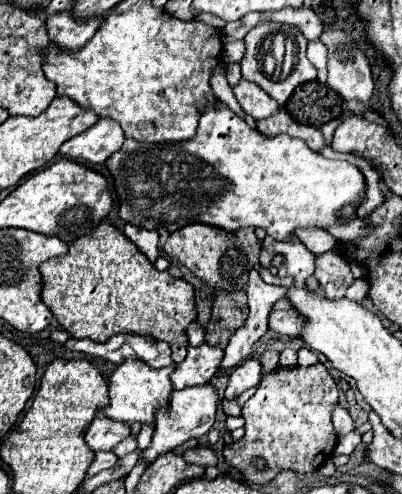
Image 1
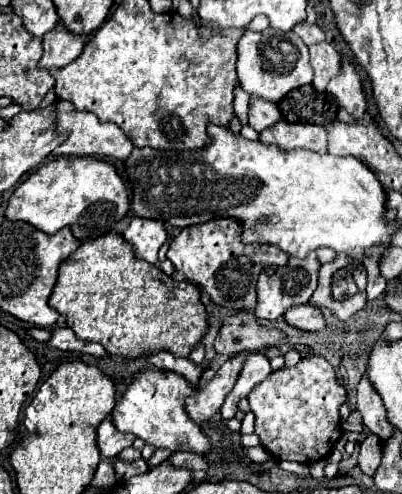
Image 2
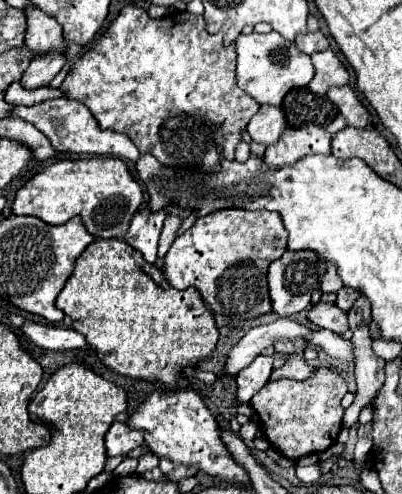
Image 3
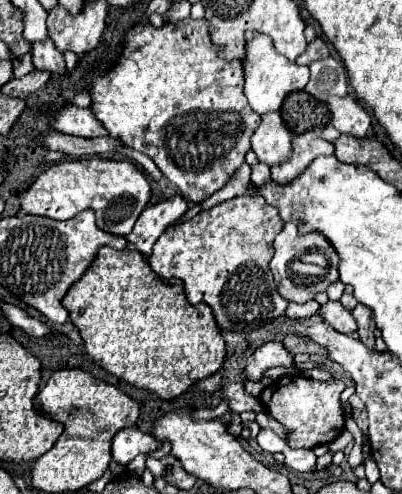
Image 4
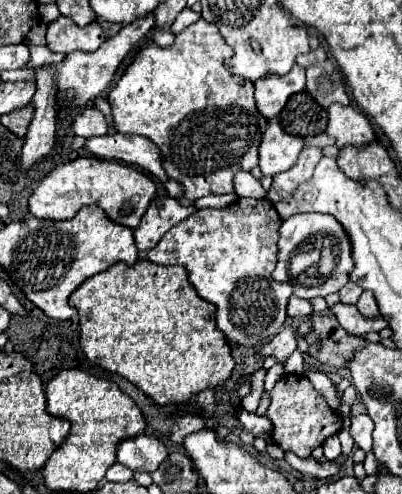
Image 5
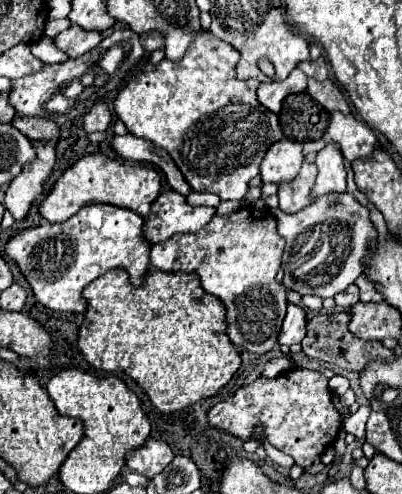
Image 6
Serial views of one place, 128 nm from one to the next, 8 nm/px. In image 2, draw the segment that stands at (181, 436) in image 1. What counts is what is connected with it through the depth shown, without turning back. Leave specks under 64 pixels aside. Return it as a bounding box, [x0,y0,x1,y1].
[188,350,252,424]

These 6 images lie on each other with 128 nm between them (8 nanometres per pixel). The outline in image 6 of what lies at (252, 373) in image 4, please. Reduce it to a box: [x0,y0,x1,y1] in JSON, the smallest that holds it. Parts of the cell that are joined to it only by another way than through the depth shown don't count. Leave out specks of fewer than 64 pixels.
[278,304,306,346]

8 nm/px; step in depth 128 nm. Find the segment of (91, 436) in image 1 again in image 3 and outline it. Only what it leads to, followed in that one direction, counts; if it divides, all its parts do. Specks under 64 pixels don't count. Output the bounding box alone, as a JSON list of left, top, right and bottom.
[106,420,144,456]

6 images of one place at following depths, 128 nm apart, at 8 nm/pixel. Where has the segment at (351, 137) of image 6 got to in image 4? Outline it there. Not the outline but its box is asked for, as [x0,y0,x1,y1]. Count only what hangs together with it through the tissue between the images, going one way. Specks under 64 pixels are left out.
[328,98,370,138]

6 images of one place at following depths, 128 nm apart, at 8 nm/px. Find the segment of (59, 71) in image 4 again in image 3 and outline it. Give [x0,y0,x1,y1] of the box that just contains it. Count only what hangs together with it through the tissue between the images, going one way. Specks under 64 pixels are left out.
[26,8,64,56]

